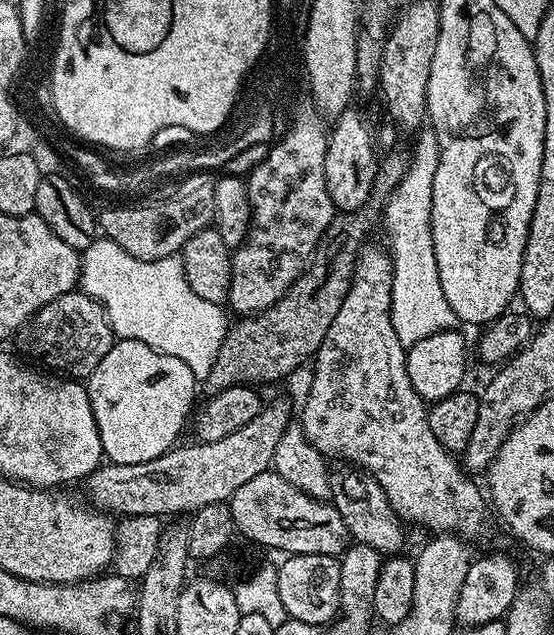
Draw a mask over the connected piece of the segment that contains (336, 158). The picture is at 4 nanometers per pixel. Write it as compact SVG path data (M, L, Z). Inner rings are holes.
M350 109L336 116L334 125L328 132L329 144L325 154L325 176L327 177L327 193L331 193L331 201L338 212L359 211L364 207L369 194L373 192L373 182L377 176L377 164L379 154L377 155L377 143L373 140L373 127L369 124L369 119L361 111Z

